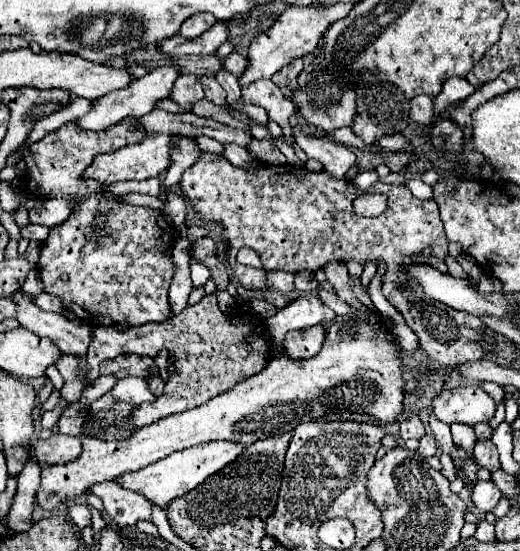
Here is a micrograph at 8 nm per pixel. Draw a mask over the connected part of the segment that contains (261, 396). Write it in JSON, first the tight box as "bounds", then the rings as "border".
{"bounds":[36,311,404,511],"border":[[[370,311],[370,325],[362,323],[362,329],[360,329],[358,319],[354,319],[354,317],[336,317],[326,333],[324,347],[318,355],[314,355],[310,359],[300,359],[300,361],[292,361],[286,355],[280,355],[280,357],[272,359],[268,363],[268,367],[264,367],[264,371],[236,383],[230,391],[212,397],[208,403],[204,403],[200,407],[194,407],[184,413],[168,415],[156,423],[150,423],[148,427],[138,429],[126,441],[100,441],[100,439],[84,437],[80,429],[85,422],[86,412],[78,411],[77,407],[75,409],[70,407],[68,411],[62,413],[62,417],[58,419],[58,425],[60,425],[62,433],[76,435],[82,439],[83,451],[74,461],[66,464],[46,465],[42,468],[42,483],[36,493],[36,501],[42,509],[52,511],[62,501],[70,501],[70,499],[78,499],[80,495],[86,495],[86,491],[96,483],[112,481],[122,473],[146,467],[148,463],[164,459],[176,451],[196,447],[202,443],[210,443],[210,441],[232,441],[232,443],[240,443],[246,447],[246,445],[256,443],[258,439],[292,431],[294,427],[298,427],[304,421],[334,419],[336,415],[346,413],[346,411],[370,413],[376,419],[380,419],[380,423],[392,423],[402,413],[402,401],[404,401],[404,391],[402,391],[404,381],[402,381],[402,367],[400,367],[402,363],[396,355],[398,349],[400,349],[400,345],[398,345],[396,337],[384,325],[380,327],[380,317],[376,311]]]}

